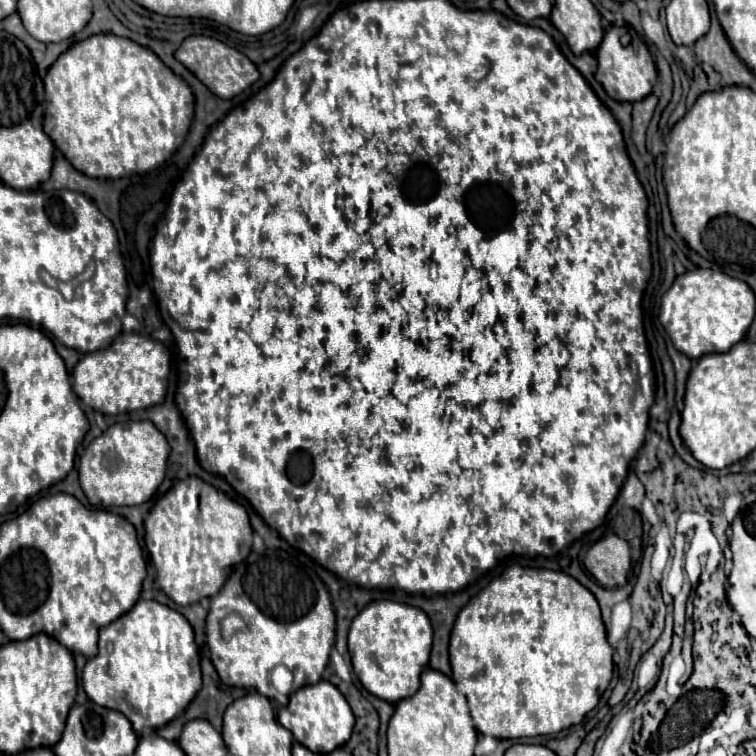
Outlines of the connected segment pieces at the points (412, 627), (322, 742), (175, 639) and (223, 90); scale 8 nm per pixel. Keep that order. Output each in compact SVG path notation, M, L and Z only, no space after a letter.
M392 600L370 602L354 618L348 634L348 650L358 680L370 694L390 704L404 700L418 690L418 676L428 664L430 646L432 626L428 616L420 608Z
M320 680L314 686L298 688L290 696L290 702L284 708L280 708L278 720L284 728L288 728L292 732L292 736L302 746L306 746L308 750L312 750L316 754L330 754L332 750L346 744L350 740L350 734L354 728L354 714L348 706L346 698L340 694L340 690L334 684L330 684L326 680Z
M138 600L130 612L100 630L98 654L86 662L82 686L98 706L120 710L136 734L144 728L166 726L202 686L192 626L180 612L156 600Z
M190 36L182 42L182 46L176 50L176 58L216 96L230 100L234 96L238 96L240 92L244 92L250 84L254 84L260 74L256 70L256 66L240 52L236 52L234 48L228 48L226 44L212 40L212 38L204 38L204 36Z

